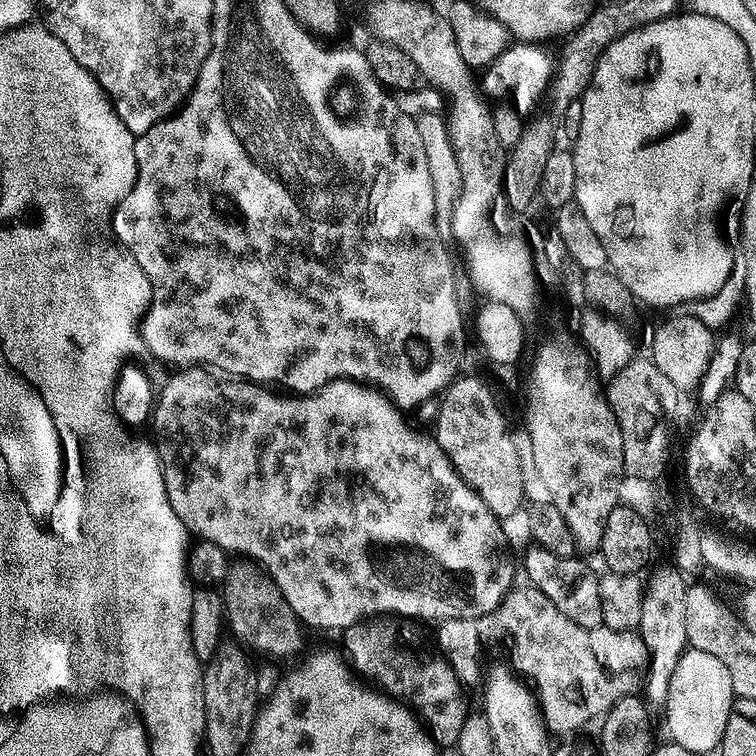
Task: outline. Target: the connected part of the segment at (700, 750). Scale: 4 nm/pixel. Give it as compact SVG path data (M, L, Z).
M689 647L682 654L671 679L671 692L666 705L671 743L686 746L686 750L694 750L698 754L715 753L726 730L733 703L734 693L726 666L722 666L722 662L711 654Z

